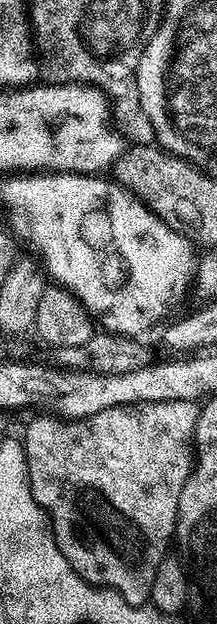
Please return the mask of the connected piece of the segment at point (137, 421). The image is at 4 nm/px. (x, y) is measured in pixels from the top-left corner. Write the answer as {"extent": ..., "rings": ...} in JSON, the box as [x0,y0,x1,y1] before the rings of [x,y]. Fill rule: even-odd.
{"extent":[21,400,200,605],"rings":[[[181,400],[169,402],[141,402],[140,404],[126,404],[125,406],[113,406],[109,410],[101,410],[97,414],[87,416],[83,420],[69,420],[55,416],[39,416],[27,428],[27,437],[22,437],[21,443],[27,459],[27,473],[31,479],[33,496],[41,507],[46,509],[51,518],[51,528],[55,531],[55,541],[65,554],[65,558],[72,564],[79,575],[84,576],[96,586],[106,586],[115,589],[130,604],[146,605],[151,599],[151,587],[153,578],[157,574],[157,566],[169,554],[167,548],[173,544],[172,537],[175,534],[175,519],[177,518],[177,506],[181,498],[181,490],[189,478],[193,467],[193,441],[195,427],[199,417],[200,405],[194,400]],[[139,547],[139,556],[135,556],[134,548]],[[111,567],[111,572],[99,572],[99,568]]]}

